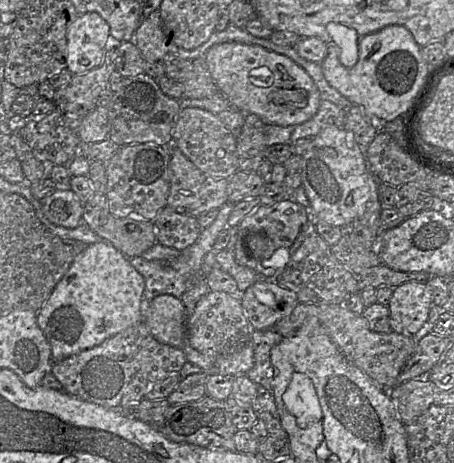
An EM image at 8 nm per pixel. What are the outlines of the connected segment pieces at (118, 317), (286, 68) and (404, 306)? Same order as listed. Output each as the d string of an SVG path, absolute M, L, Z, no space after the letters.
M107 241L87 245L75 258L69 270L37 314L38 325L51 345L52 364L83 350L93 348L141 322L144 319L145 306L149 303L144 298L144 291L144 277L121 251Z
M239 42L214 44L205 55L209 72L220 92L244 113L252 113L265 123L295 127L311 119L318 111L321 98L309 74L290 58L259 45Z
M407 282L394 288L388 305L392 331L412 336L428 320L433 295L425 282Z

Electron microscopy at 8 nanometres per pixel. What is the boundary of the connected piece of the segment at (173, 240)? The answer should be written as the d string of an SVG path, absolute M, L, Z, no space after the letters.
M168 206L158 213L154 224L157 241L178 251L193 245L202 230L197 218L179 214Z

